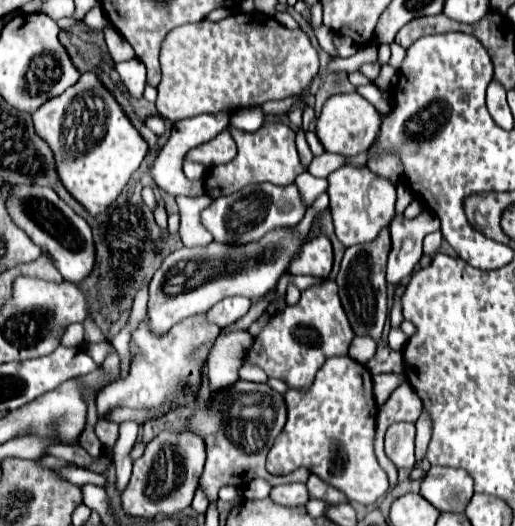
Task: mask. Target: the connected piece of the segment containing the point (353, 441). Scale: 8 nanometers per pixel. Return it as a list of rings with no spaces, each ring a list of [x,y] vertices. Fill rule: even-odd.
[[[330,357],[318,369],[310,389],[290,389],[284,397],[288,405],[288,421],[268,453],[266,467],[270,473],[286,475],[298,467],[306,467],[310,473],[318,475],[328,485],[346,493],[348,501],[358,501],[364,505],[372,505],[386,495],[388,477],[374,455],[374,429],[378,407],[376,401],[372,401],[372,375],[370,371],[366,371],[366,365],[360,365],[350,357]]]

